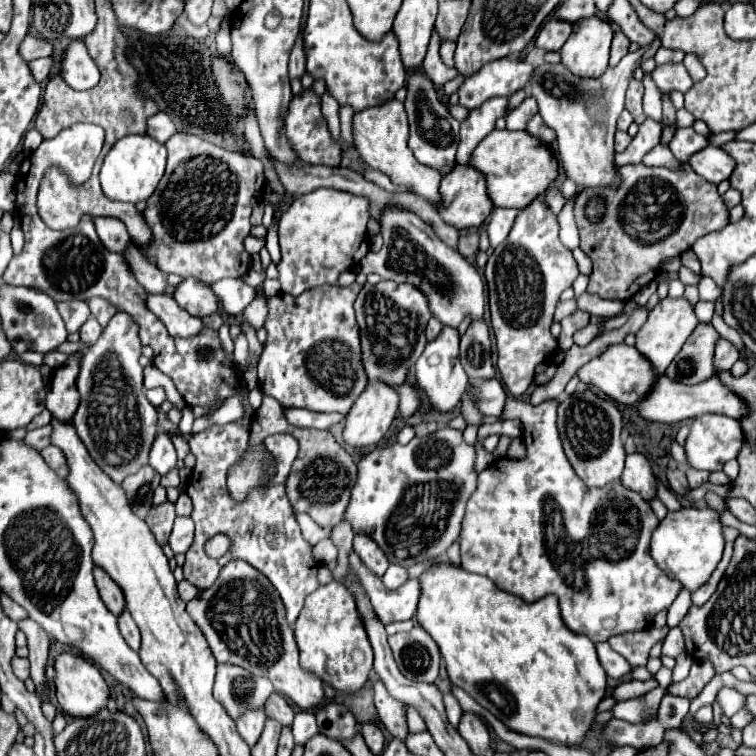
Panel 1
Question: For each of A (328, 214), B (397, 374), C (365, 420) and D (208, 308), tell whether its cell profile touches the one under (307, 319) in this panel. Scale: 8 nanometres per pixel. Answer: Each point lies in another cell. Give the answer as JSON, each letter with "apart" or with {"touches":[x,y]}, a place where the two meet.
{"A":{"touches":[308,289]},"B":{"touches":[359,334]},"C":{"touches":[358,396]},"D":"apart"}

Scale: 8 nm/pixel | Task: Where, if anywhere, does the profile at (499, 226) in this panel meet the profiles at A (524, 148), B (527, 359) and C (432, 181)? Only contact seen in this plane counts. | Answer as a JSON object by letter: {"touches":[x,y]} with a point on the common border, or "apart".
{"A":{"touches":[507,207]},"B":{"touches":[509,231]},"C":"apart"}

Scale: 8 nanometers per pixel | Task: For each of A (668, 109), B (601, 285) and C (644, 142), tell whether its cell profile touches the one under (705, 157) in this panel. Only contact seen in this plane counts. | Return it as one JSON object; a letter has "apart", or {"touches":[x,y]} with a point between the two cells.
{"A":"apart","B":{"touches":[701,175]},"C":"apart"}

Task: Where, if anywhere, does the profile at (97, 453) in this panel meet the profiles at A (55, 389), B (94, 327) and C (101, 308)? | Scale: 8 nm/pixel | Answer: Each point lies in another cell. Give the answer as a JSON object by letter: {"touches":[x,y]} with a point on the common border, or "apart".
{"A":{"touches":[77,388]},"B":{"touches":[99,337]},"C":{"touches":[111,319]}}

